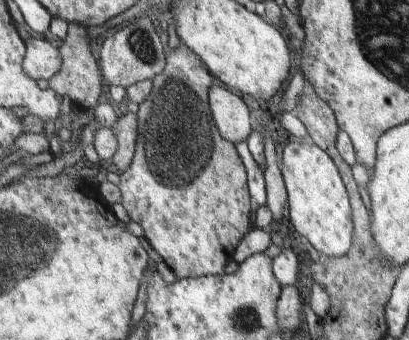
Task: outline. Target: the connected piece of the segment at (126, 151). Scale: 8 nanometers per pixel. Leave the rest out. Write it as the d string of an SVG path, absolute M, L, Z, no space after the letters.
M127 112L113 127L119 139L119 148L113 157L114 165L122 172L130 167L137 151L139 141L139 115Z

